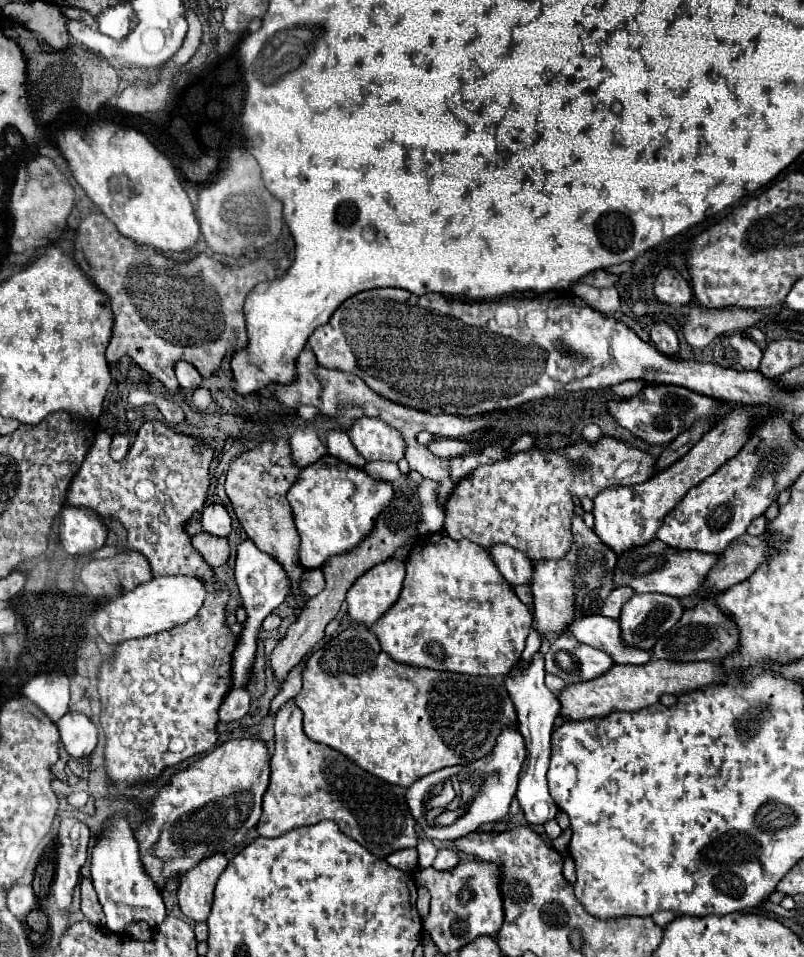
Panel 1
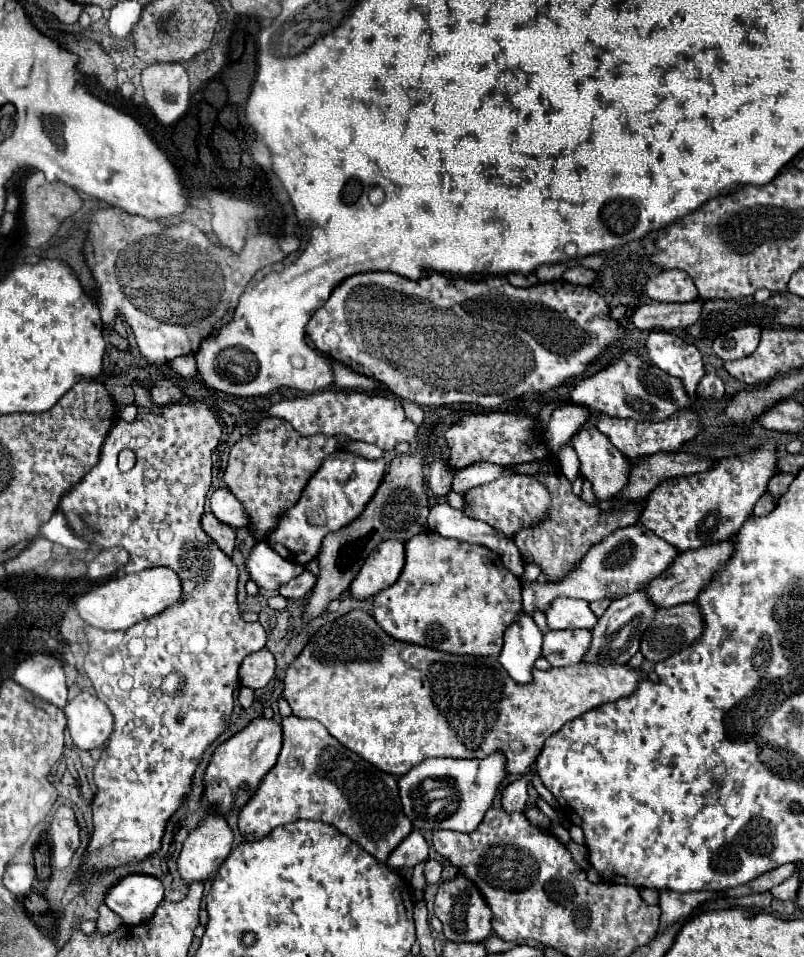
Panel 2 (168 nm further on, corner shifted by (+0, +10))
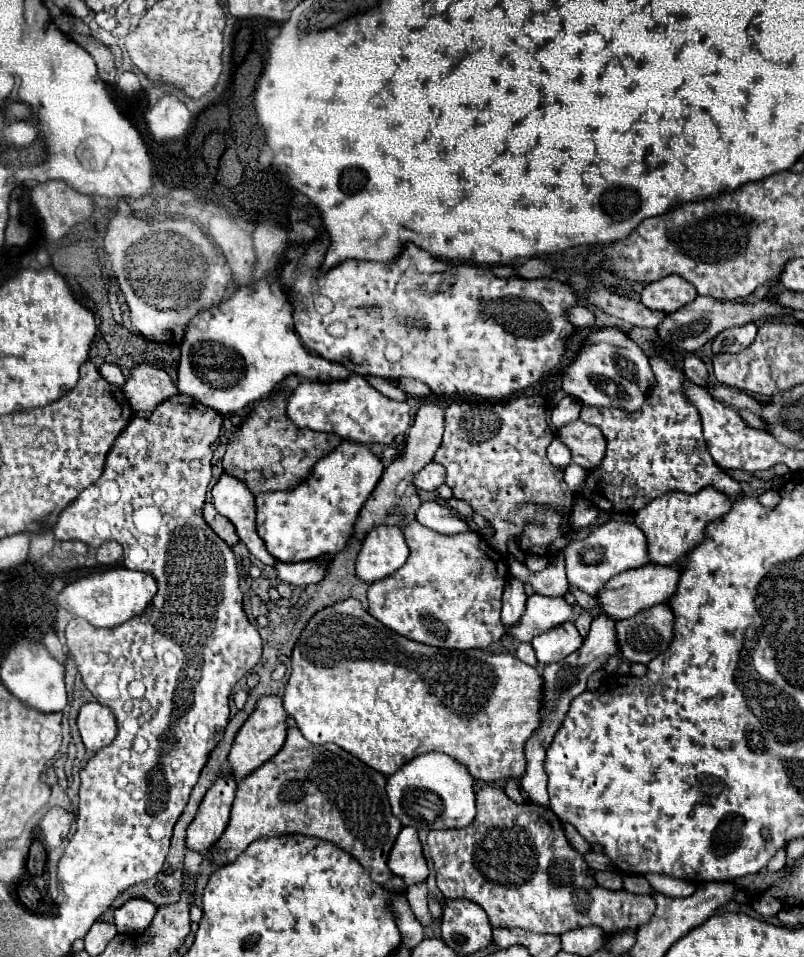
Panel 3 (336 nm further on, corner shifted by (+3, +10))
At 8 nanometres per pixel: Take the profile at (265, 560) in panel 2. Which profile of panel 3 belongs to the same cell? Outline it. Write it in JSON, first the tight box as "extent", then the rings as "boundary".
{"extent":[274,560,328,586],"boundary":[[[312,560],[312,562],[300,562],[300,564],[276,564],[274,570],[276,570],[276,576],[282,578],[284,582],[302,586],[302,584],[322,582],[328,572],[328,566]]]}

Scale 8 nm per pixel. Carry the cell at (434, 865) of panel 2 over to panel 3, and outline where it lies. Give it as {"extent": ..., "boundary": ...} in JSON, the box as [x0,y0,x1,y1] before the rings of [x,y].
{"extent":[406,882,432,928],"boundary":[[[422,882],[422,884],[416,884],[414,888],[410,886],[406,890],[406,898],[408,898],[410,908],[418,922],[424,928],[430,928],[432,926],[432,916],[428,908],[428,902],[426,902],[426,892],[428,892],[428,886],[426,886],[426,882]]]}

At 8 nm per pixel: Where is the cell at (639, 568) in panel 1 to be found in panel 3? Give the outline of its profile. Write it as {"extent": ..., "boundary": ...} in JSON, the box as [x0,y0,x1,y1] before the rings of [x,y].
{"extent":[562,520,650,596],"boundary":[[[608,520],[602,526],[594,528],[584,540],[576,540],[568,544],[562,552],[566,560],[566,570],[568,570],[568,582],[588,592],[590,596],[594,596],[612,576],[626,572],[630,568],[640,568],[650,562],[646,536],[638,526],[634,526],[634,522]]]}

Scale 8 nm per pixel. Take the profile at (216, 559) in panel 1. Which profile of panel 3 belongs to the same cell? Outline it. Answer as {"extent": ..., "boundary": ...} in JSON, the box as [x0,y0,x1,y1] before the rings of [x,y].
{"extent":[204,504,240,546],"boundary":[[[206,504],[206,506],[204,506],[204,520],[208,522],[208,526],[210,526],[228,546],[234,546],[234,544],[240,540],[238,534],[236,534],[234,524],[232,524],[228,518],[224,518],[222,514],[218,514],[212,504]]]}

